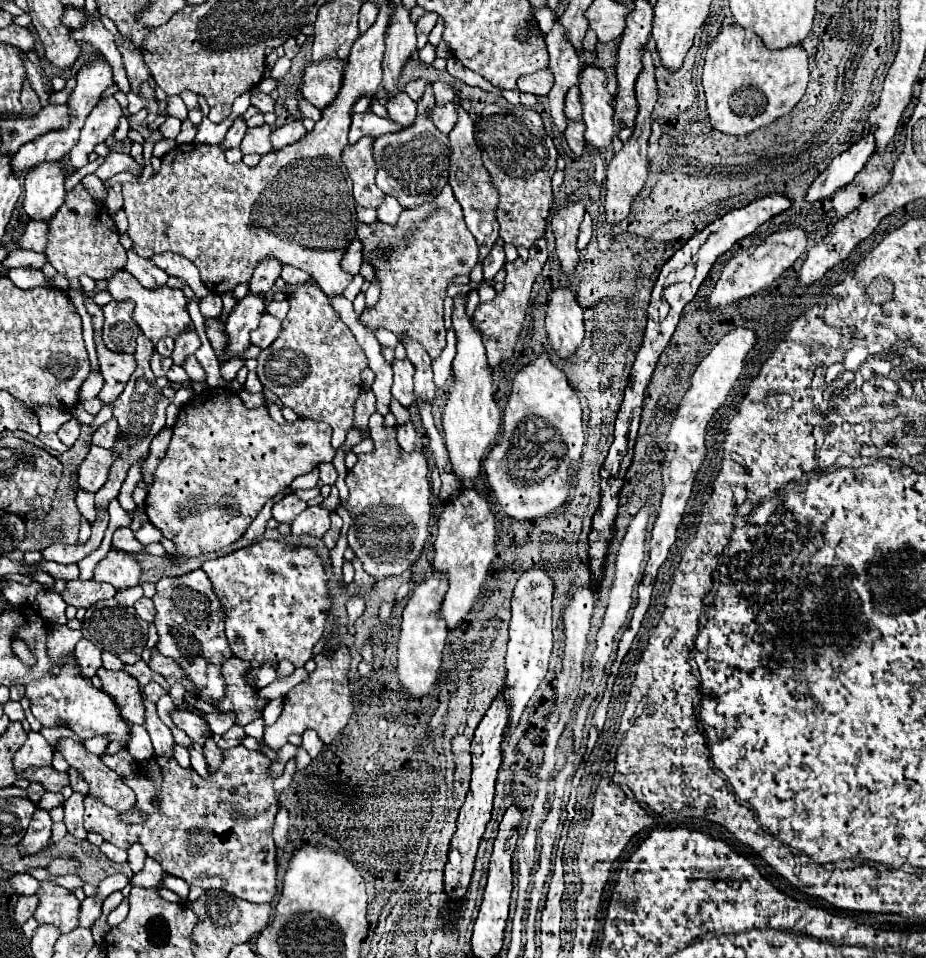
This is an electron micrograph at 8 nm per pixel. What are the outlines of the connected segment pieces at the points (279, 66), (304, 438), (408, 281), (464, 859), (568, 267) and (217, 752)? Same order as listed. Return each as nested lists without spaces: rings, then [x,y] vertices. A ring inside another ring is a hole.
[[[280,57],[271,69],[270,77],[276,80],[281,80],[290,70],[291,61],[286,57]]]
[[[207,388],[201,394],[195,394],[179,410],[165,458],[159,462],[153,474],[153,482],[145,500],[145,512],[151,524],[157,526],[165,538],[175,542],[177,558],[191,558],[203,552],[227,548],[237,538],[241,538],[263,504],[299,476],[299,470],[303,470],[305,462],[309,462],[311,470],[319,462],[331,462],[333,456],[335,450],[331,448],[329,424],[303,420],[303,426],[299,426],[295,434],[295,424],[277,424],[269,416],[267,408],[245,408],[241,398],[231,392],[231,388]],[[289,434],[293,434],[293,440],[297,440],[297,452],[291,454],[287,448]]]
[[[445,186],[433,202],[403,210],[395,226],[359,224],[357,236],[381,280],[381,298],[373,308],[363,310],[361,324],[371,332],[385,328],[397,336],[405,334],[417,340],[431,358],[437,358],[445,348],[443,300],[447,286],[455,276],[469,274],[479,262],[477,242],[471,232],[465,232],[463,212],[451,188]]]
[[[497,696],[493,700],[491,708],[487,710],[487,714],[483,716],[483,720],[479,722],[475,736],[473,736],[473,742],[471,742],[471,754],[473,754],[471,790],[465,798],[465,804],[459,810],[457,830],[455,830],[455,836],[451,840],[449,862],[445,866],[445,892],[453,900],[459,900],[461,896],[465,896],[469,882],[471,882],[477,846],[479,846],[479,840],[481,840],[485,826],[489,822],[489,814],[491,814],[491,804],[493,804],[493,794],[495,794],[495,778],[497,778],[497,770],[501,766],[501,738],[503,738],[503,730],[505,730],[507,722],[509,722],[507,702],[503,696]]]
[[[577,202],[567,208],[561,208],[551,220],[555,232],[555,244],[557,244],[557,258],[561,262],[563,274],[573,274],[579,264],[577,234],[579,234],[579,224],[583,220],[583,214],[585,210]]]
[[[209,738],[209,740],[205,742],[205,760],[207,760],[207,764],[209,764],[213,770],[217,770],[217,768],[221,766],[223,750],[215,744],[215,740],[213,740],[213,738]]]

